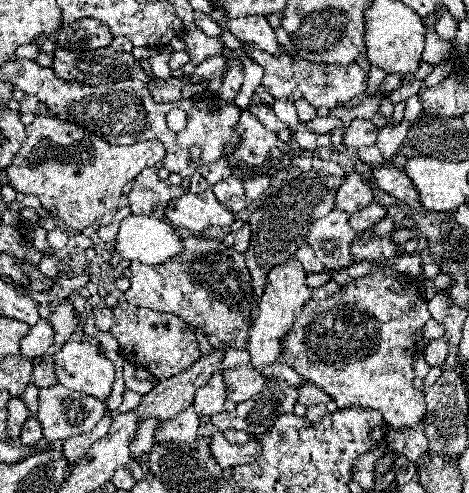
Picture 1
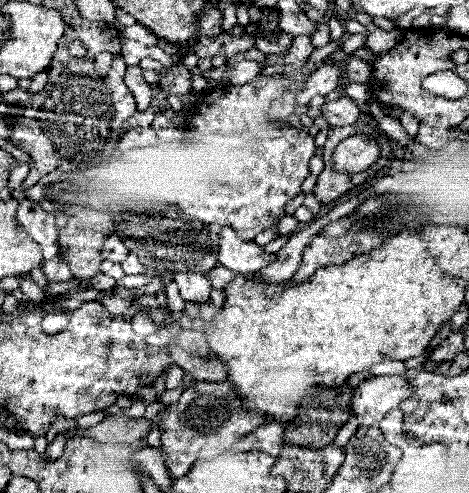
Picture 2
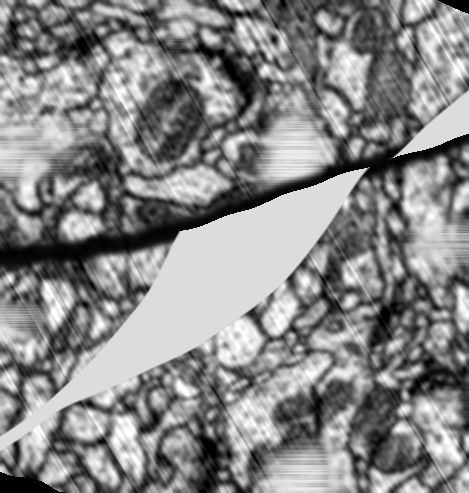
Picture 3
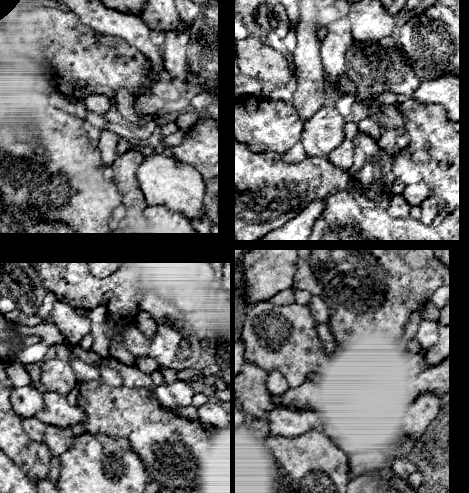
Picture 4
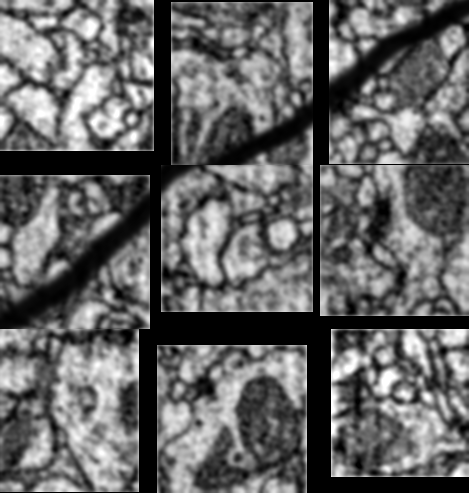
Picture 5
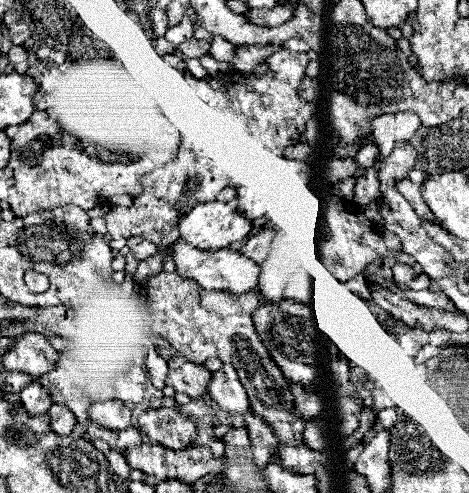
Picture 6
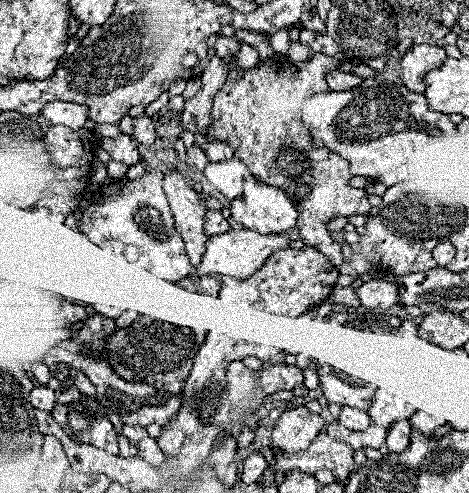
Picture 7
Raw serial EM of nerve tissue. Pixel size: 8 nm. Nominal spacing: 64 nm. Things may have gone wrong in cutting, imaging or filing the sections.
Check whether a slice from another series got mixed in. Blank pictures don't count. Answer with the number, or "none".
2

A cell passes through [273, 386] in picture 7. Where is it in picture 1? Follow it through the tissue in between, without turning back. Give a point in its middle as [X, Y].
[160, 343]

